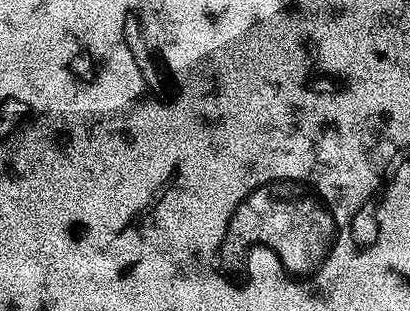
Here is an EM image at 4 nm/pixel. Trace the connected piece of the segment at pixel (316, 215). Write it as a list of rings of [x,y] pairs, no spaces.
[[[273,175],[265,183],[249,187],[233,203],[233,211],[225,219],[225,231],[221,231],[221,239],[209,255],[209,267],[217,267],[217,275],[229,287],[241,291],[241,287],[249,287],[249,259],[253,255],[273,255],[277,267],[281,267],[281,279],[305,287],[329,267],[329,259],[337,251],[337,239],[341,239],[341,223],[337,223],[333,203],[325,199],[325,191],[313,179],[301,179],[301,175]]]

